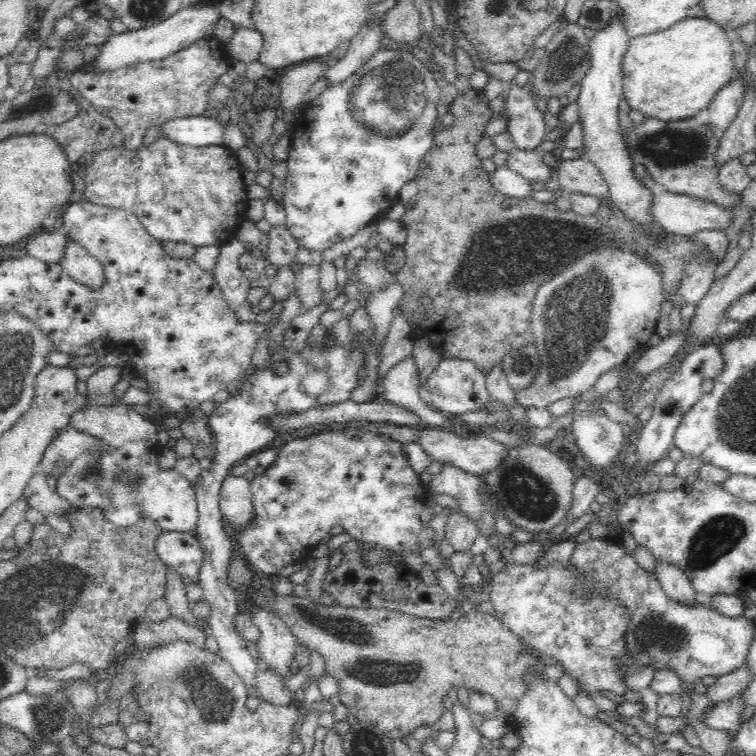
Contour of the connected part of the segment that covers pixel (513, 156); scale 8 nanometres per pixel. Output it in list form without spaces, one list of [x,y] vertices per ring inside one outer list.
[[[516,149],[509,154],[506,168],[532,183],[546,183],[550,178],[550,170],[544,164],[542,154],[537,151]]]

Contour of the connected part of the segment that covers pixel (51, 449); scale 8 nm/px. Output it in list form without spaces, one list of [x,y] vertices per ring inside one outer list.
[[[68,426],[66,429],[56,432],[52,442],[46,446],[38,469],[56,479],[62,472],[66,472],[66,466],[72,464],[72,460],[82,454],[84,450],[96,452],[100,448],[102,448],[100,441],[96,441],[90,435],[82,435],[76,429]]]

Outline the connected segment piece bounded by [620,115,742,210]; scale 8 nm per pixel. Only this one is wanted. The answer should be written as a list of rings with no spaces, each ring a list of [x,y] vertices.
[[[644,115],[641,123],[632,122],[631,127],[620,130],[623,146],[633,165],[642,165],[648,172],[648,178],[663,186],[666,191],[712,202],[725,210],[734,210],[742,204],[741,192],[728,192],[720,185],[716,163],[720,135],[715,134],[708,124],[701,124],[694,116],[660,120],[655,116]]]

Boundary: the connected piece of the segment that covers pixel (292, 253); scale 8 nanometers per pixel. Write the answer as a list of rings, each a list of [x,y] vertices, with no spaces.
[[[273,226],[266,233],[268,241],[268,262],[272,262],[274,266],[288,266],[292,260],[296,260],[299,244],[292,236],[292,233],[283,226]]]

